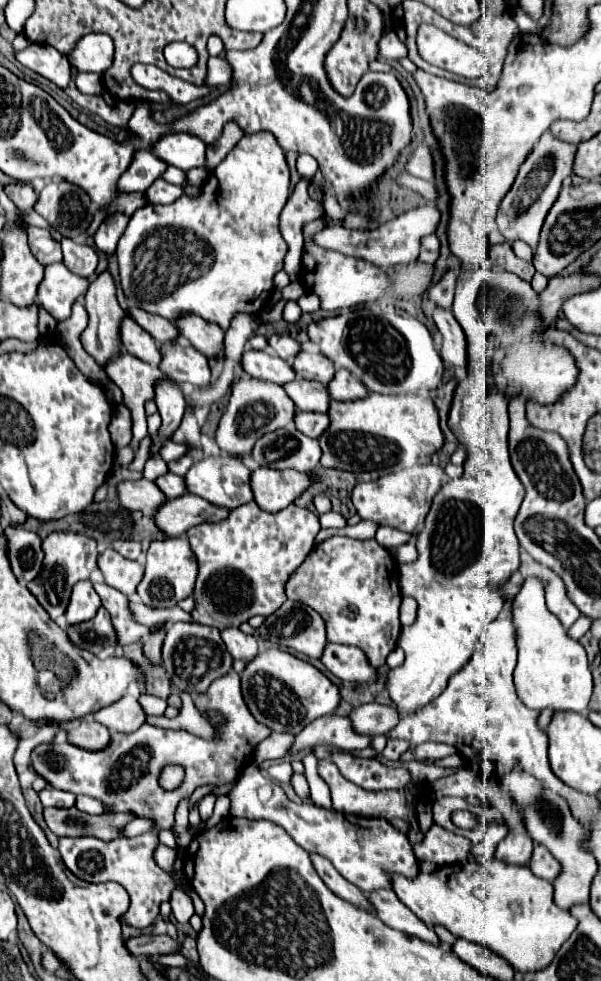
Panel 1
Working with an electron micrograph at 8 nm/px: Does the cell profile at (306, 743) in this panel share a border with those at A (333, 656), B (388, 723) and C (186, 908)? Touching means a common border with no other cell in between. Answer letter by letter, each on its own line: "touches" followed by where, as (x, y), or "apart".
A: apart
B: touches (357, 732)
C: apart

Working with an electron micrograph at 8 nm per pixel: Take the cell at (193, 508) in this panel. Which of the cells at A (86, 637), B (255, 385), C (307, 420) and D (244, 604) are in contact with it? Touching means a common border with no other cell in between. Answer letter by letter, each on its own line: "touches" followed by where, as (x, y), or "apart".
A: apart
B: apart
C: apart
D: touches (205, 522)

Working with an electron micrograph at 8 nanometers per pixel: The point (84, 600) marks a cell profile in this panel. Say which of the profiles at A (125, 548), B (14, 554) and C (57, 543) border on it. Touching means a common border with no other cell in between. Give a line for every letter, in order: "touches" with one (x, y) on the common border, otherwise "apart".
A: apart
B: apart
C: touches (70, 596)

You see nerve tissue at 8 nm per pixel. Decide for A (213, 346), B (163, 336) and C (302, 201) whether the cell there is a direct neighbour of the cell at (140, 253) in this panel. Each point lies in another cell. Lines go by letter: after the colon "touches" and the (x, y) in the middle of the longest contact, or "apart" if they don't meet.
A: touches (202, 318)
B: touches (152, 313)
C: touches (281, 234)

